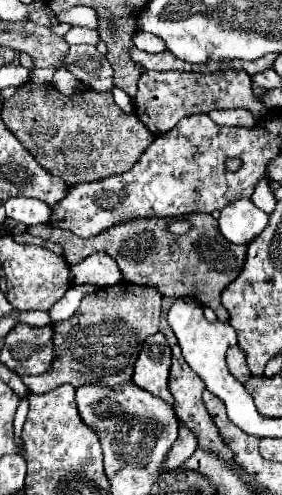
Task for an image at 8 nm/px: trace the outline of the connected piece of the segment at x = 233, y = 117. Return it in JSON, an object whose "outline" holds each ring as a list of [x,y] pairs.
{"outline":[[[221,109],[209,113],[209,117],[218,125],[227,127],[253,128],[257,125],[255,116],[247,109]]]}

